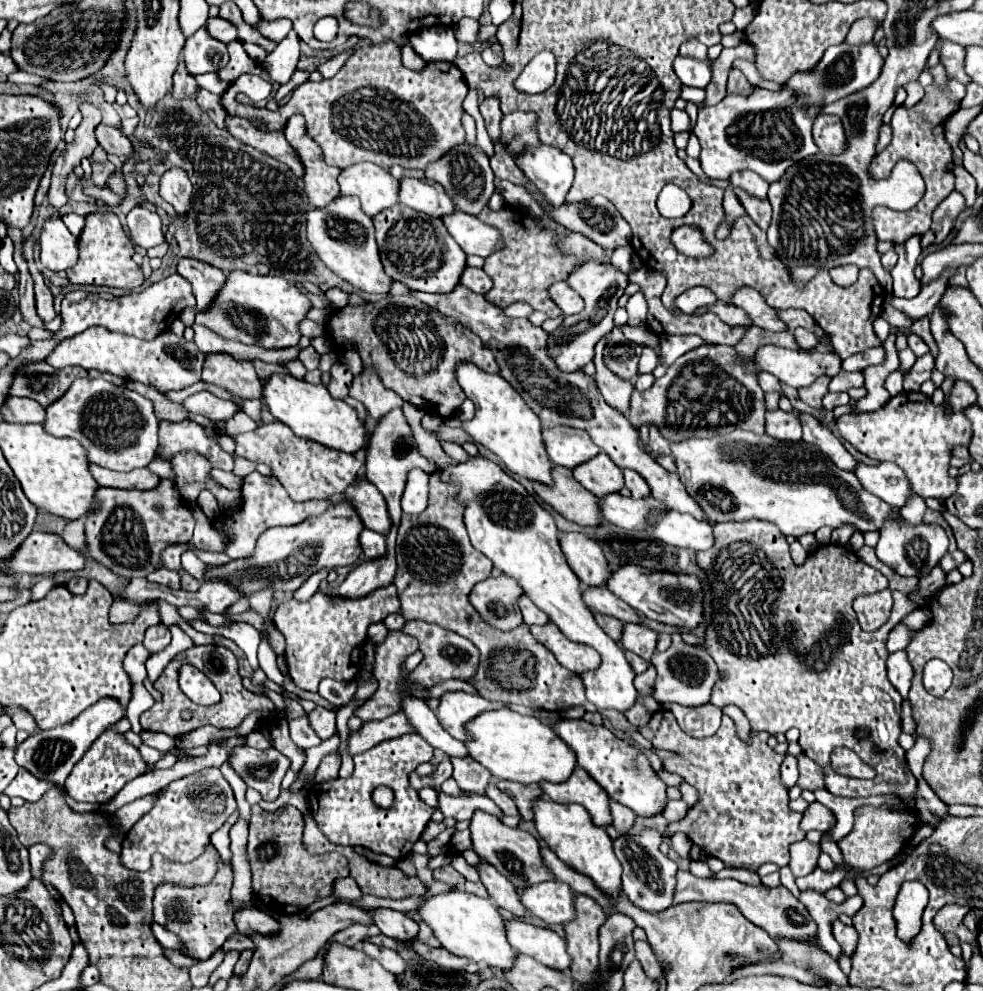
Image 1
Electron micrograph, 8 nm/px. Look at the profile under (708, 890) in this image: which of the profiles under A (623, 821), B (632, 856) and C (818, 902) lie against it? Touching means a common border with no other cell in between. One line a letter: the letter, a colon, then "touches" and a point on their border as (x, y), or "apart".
A: apart
B: touches (674, 887)
C: touches (809, 915)

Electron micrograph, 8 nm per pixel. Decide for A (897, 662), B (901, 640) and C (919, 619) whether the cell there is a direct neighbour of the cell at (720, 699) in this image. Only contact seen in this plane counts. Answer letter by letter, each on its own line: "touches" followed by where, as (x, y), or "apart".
A: touches (889, 678)
B: touches (888, 635)
C: touches (908, 613)

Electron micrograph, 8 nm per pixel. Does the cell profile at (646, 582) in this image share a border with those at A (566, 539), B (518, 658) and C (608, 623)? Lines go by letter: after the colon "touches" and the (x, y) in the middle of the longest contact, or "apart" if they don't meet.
A: touches (608, 576)
B: apart
C: apart

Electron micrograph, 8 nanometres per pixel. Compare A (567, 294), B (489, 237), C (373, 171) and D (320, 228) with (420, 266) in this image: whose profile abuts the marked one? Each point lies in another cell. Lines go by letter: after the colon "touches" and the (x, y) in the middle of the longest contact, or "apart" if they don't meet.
A: apart
B: touches (453, 238)
C: touches (385, 208)
D: touches (378, 251)

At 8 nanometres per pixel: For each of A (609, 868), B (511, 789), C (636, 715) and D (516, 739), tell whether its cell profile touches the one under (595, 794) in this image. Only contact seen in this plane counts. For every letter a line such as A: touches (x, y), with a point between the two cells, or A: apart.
A: touches (575, 803)
B: touches (540, 788)
C: apart
D: touches (559, 781)

